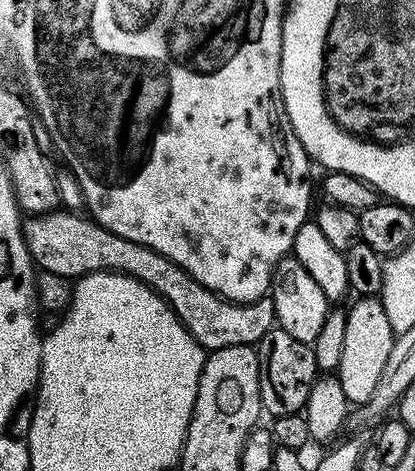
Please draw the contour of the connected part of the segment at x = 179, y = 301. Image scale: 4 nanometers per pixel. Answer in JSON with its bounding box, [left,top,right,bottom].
[22,209,277,352]

